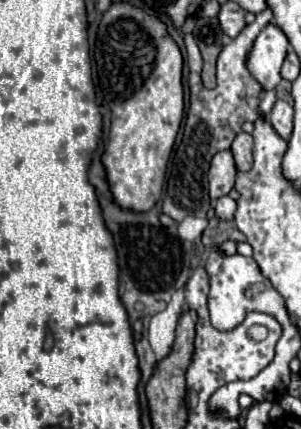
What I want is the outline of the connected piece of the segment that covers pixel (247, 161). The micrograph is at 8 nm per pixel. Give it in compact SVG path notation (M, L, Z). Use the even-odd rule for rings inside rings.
M238 133L238 137L234 139L230 151L234 155L238 171L250 171L250 167L252 167L252 145L254 145L254 139L248 133Z

